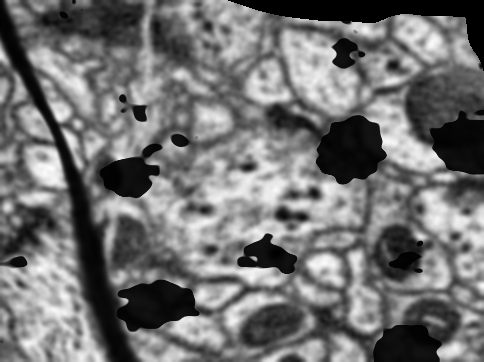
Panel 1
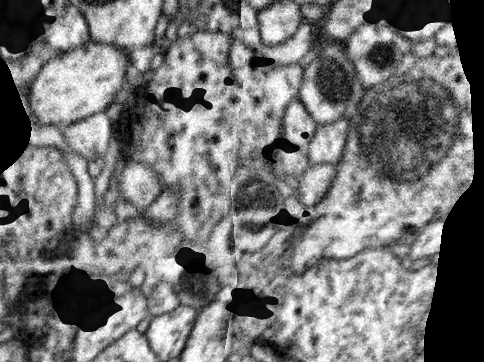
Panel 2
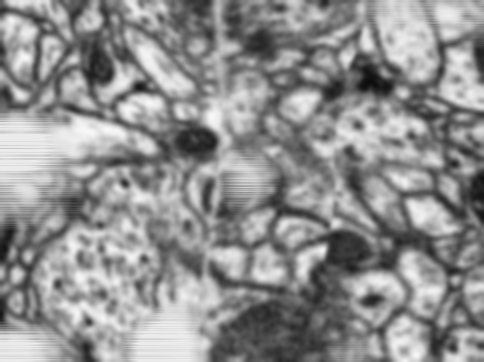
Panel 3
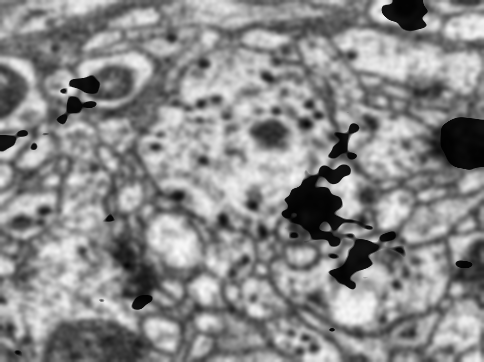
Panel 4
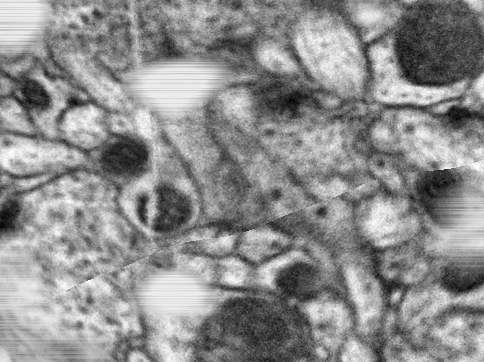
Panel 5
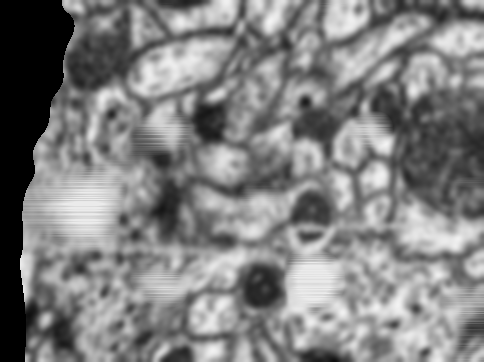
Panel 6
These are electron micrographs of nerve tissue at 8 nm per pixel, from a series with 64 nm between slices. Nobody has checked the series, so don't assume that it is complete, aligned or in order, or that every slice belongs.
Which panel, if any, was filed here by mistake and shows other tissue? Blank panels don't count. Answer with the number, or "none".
4

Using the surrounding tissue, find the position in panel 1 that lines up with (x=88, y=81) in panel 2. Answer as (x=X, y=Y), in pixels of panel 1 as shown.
(x=325, y=90)

